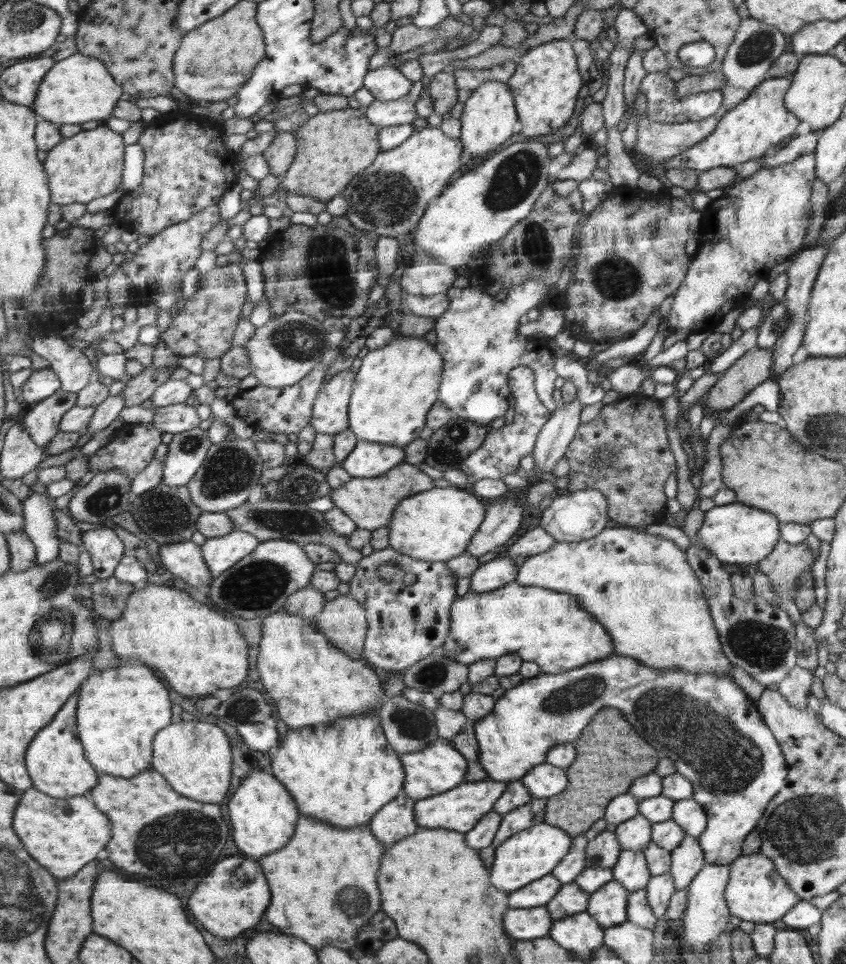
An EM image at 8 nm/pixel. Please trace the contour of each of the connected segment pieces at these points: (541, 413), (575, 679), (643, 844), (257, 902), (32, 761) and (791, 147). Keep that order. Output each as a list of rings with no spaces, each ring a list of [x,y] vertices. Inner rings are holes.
[[[518,366],[510,373],[509,386],[512,387],[512,396],[516,398],[513,422],[504,424],[499,429],[494,428],[485,438],[481,448],[466,458],[467,460],[457,468],[464,472],[470,484],[484,479],[503,480],[506,475],[516,474],[520,464],[529,460],[530,454],[534,452],[541,429],[552,416],[544,403],[538,399],[535,373],[528,366]]]
[[[610,656],[610,658],[594,661],[590,664],[579,666],[576,670],[572,669],[566,671],[565,673],[541,673],[536,677],[526,679],[522,684],[518,684],[518,686],[514,686],[514,688],[510,690],[498,693],[496,695],[494,708],[490,710],[490,714],[486,714],[484,718],[473,722],[478,749],[480,749],[480,752],[478,752],[478,763],[480,763],[484,771],[486,771],[487,778],[484,781],[478,782],[462,782],[458,785],[458,790],[450,790],[450,794],[438,794],[438,796],[434,796],[434,798],[425,798],[417,801],[417,805],[415,806],[415,819],[418,826],[428,829],[446,828],[458,830],[458,832],[464,834],[468,833],[469,830],[474,829],[474,826],[485,817],[484,814],[488,814],[488,812],[494,810],[498,798],[501,798],[502,794],[505,794],[508,788],[508,781],[518,781],[536,766],[545,764],[547,762],[548,753],[553,746],[566,742],[571,743],[572,740],[580,738],[581,732],[590,724],[590,720],[596,716],[596,712],[602,710],[602,708],[606,708],[606,706],[616,706],[616,708],[620,708],[620,710],[626,714],[626,720],[630,718],[630,722],[634,722],[634,730],[638,730],[638,734],[642,734],[641,737],[646,738],[646,742],[654,742],[654,746],[658,746],[658,750],[660,750],[660,756],[662,756],[662,758],[664,758],[664,756],[670,758],[676,766],[676,772],[684,776],[684,778],[690,779],[690,782],[693,783],[693,799],[708,812],[709,816],[705,833],[698,839],[702,850],[705,851],[705,863],[729,865],[732,861],[737,860],[737,858],[742,855],[745,839],[753,833],[754,829],[757,829],[764,810],[768,807],[768,804],[770,804],[770,800],[780,792],[780,788],[782,788],[785,783],[787,764],[784,753],[778,744],[777,737],[773,734],[773,731],[770,730],[768,724],[766,724],[765,717],[757,708],[757,703],[746,695],[746,692],[734,682],[730,674],[727,675],[716,672],[692,673],[692,671],[686,671],[680,669],[680,667],[654,669],[654,667],[646,666],[635,658],[626,658],[626,656]]]
[[[638,814],[630,821],[618,825],[614,834],[624,849],[643,852],[652,842],[652,829],[653,824],[650,820]]]
[[[230,856],[224,862],[220,862],[216,870],[196,888],[190,902],[192,912],[210,932],[222,938],[236,938],[244,930],[260,922],[270,902],[270,890],[259,865],[252,860],[244,860],[244,856]],[[240,870],[242,870],[242,876],[240,876]]]
[[[80,690],[65,704],[58,716],[34,739],[27,754],[27,765],[35,787],[56,798],[90,794],[100,784],[101,773],[86,758],[79,729]]]
[[[812,130],[804,136],[795,136],[775,151],[772,155],[766,155],[761,158],[761,168],[778,167],[784,163],[792,162],[798,157],[814,152],[822,130]]]

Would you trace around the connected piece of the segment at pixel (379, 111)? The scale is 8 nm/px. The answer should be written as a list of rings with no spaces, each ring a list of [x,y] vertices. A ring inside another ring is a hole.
[[[407,98],[386,101],[374,99],[364,110],[369,121],[382,128],[402,124],[412,125],[417,118],[416,107],[417,104]]]

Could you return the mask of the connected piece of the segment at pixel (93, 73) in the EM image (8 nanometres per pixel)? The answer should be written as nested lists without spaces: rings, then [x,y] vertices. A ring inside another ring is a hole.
[[[76,52],[57,61],[57,65],[42,83],[38,100],[34,102],[33,108],[43,119],[60,124],[81,125],[84,122],[112,117],[119,102],[127,95],[106,62],[101,58]]]

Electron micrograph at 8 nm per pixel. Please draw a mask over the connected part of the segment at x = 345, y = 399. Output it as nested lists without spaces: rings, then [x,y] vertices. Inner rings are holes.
[[[343,371],[324,382],[309,424],[317,433],[335,435],[349,428],[349,403],[355,374]]]

